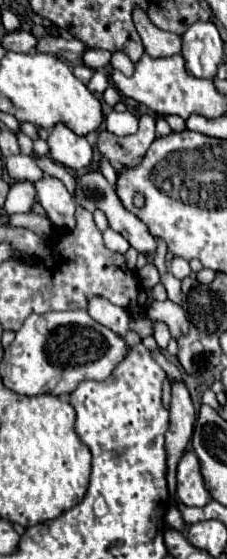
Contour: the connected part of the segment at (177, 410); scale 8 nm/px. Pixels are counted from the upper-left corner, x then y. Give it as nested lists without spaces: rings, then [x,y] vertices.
[[[173,381],[173,399],[171,399],[171,427],[165,435],[165,451],[167,451],[167,485],[169,493],[175,495],[175,473],[181,455],[191,439],[195,423],[195,409],[189,397],[189,391],[183,383]]]

